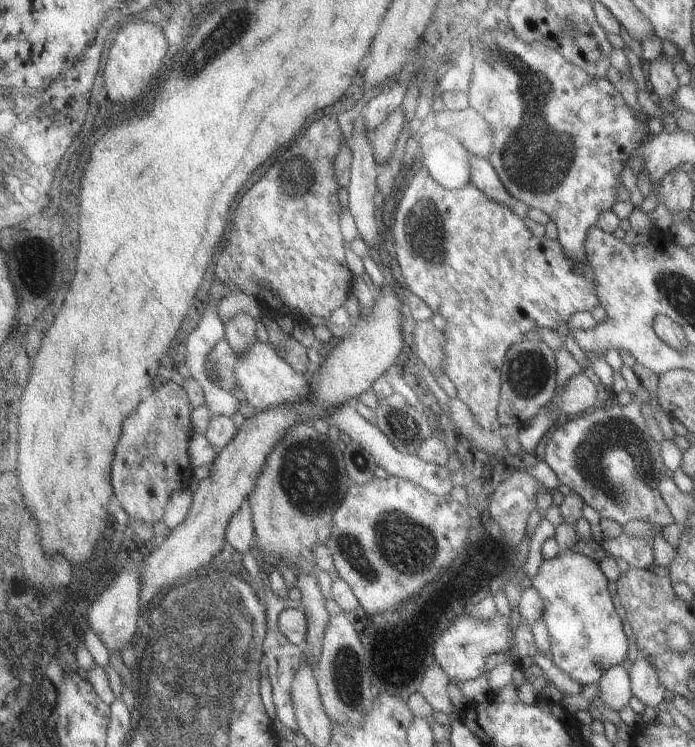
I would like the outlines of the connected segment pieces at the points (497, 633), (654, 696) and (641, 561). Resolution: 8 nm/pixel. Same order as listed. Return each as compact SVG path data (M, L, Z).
M498 612L487 620L487 624L469 613L461 613L452 619L447 628L443 629L443 634L435 640L431 648L433 663L445 672L449 682L453 684L475 679L484 674L487 656L496 652L505 652L509 648L511 637L512 629L509 627L508 618Z
M637 654L628 677L632 696L644 706L658 707L662 703L666 688L658 681L655 669L643 655Z
M621 532L615 538L604 540L602 549L625 560L631 569L649 570L649 566L653 566L651 542L647 543L645 537L637 538Z

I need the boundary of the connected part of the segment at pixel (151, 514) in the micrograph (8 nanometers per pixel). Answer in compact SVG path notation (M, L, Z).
M167 381L123 420L113 454L111 486L112 495L129 519L149 524L159 521L170 494L190 480L193 467L186 450L193 434L189 424L192 409L186 392L177 383Z

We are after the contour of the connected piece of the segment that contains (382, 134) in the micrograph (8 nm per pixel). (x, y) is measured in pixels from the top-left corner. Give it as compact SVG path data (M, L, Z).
M395 107L387 116L385 120L372 132L370 136L370 147L372 150L372 157L379 169L389 156L395 146L397 135L401 130L403 124L403 114L400 107Z

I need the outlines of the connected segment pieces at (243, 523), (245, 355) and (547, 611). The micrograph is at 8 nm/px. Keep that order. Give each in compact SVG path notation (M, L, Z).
M247 501L229 517L224 532L226 548L239 554L249 551L253 545L254 530Z
M257 338L255 342L248 345L247 350L236 354L233 376L235 384L245 395L247 404L256 412L264 411L277 402L287 402L291 405L298 399L305 399L308 396L310 382L307 378L287 365L269 348L267 342L261 342Z
M569 549L560 550L551 560L541 561L535 576L526 580L541 599L541 620L549 637L551 661L559 670L581 686L597 682L602 672L613 665L622 664L627 656L627 634L623 633L621 619L615 613L607 591L607 579L598 562Z

